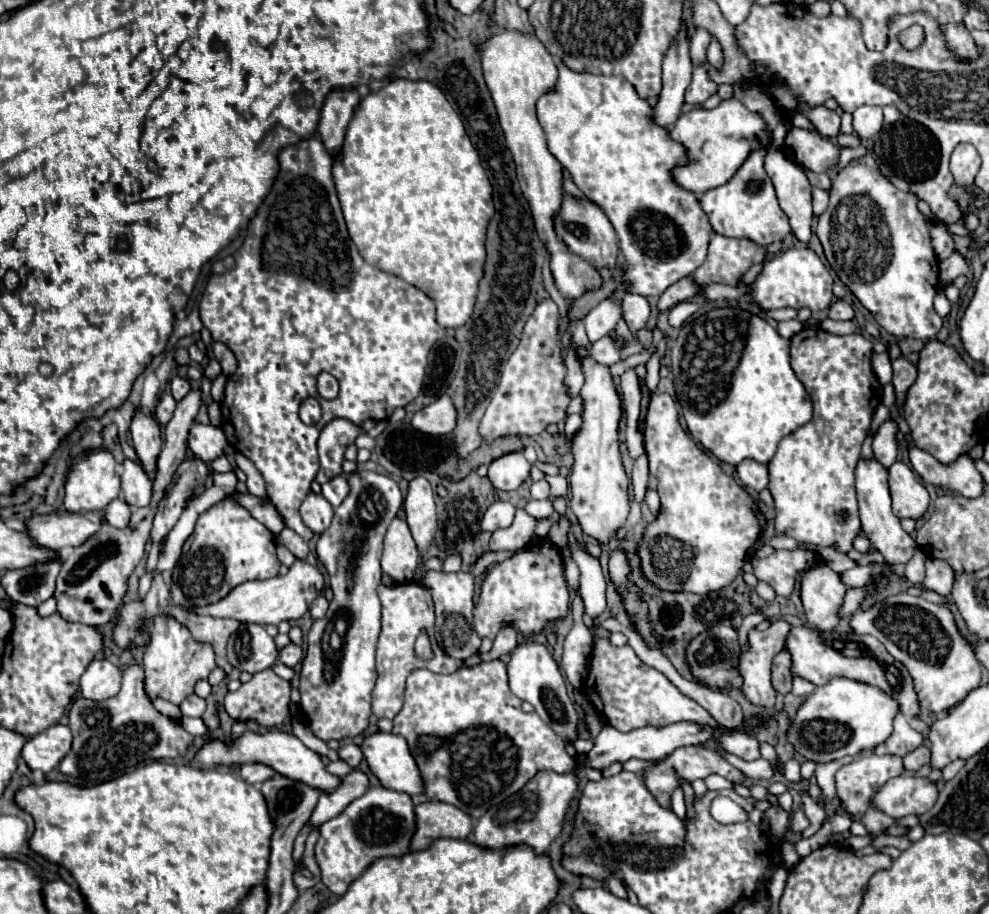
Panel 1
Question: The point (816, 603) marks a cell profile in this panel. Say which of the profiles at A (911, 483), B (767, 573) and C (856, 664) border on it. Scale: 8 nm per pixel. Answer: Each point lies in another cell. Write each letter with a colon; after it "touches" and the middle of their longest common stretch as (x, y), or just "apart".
A: apart
B: touches (809, 567)
C: touches (817, 629)

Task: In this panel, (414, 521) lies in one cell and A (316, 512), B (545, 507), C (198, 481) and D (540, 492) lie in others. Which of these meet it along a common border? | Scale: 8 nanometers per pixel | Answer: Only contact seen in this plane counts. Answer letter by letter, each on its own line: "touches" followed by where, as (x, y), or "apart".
A: apart
B: apart
C: apart
D: apart

